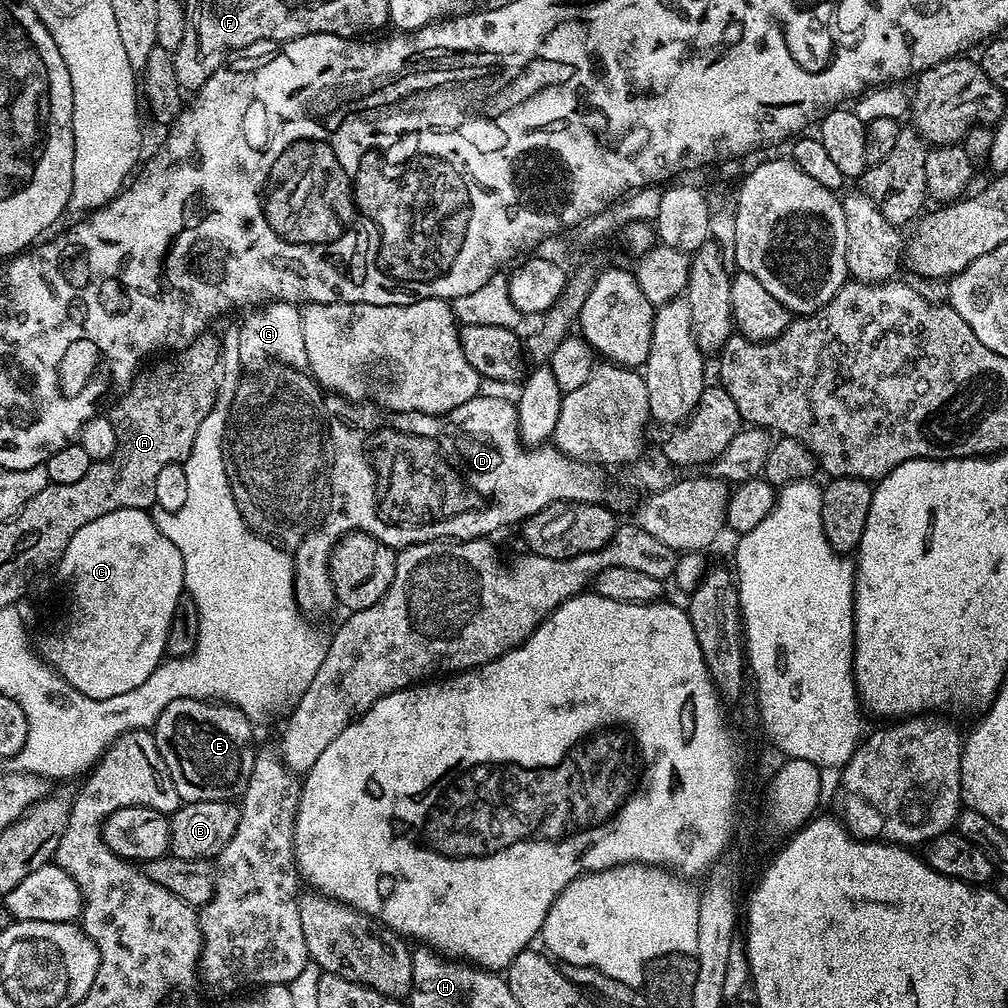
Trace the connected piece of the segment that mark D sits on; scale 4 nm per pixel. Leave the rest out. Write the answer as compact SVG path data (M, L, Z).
M332 394L325 399L324 412L327 416L326 432L331 444L330 472L332 468L332 477L329 480L327 477L326 484L327 487L328 484L332 487L332 513L329 514L328 521L324 524L324 532L313 531L294 550L292 591L296 594L297 608L304 614L328 612L331 608L337 607L336 592L332 589L332 581L328 579L328 557L336 541L349 532L365 532L366 535L373 536L393 550L409 548L411 544L421 544L431 540L478 540L491 537L493 535L491 532L496 532L499 528L506 527L507 524L519 525L528 516L538 514L538 510L559 500L577 500L580 504L594 504L605 499L603 497L604 488L600 485L601 469L597 465L587 460L576 460L572 456L567 456L565 452L559 452L555 446L527 448L521 443L516 405L511 399L508 401L500 396L481 394L475 396L470 402L462 402L462 406L444 413L443 416L431 416L421 412L383 412L367 402L352 403L345 400L343 396Z

